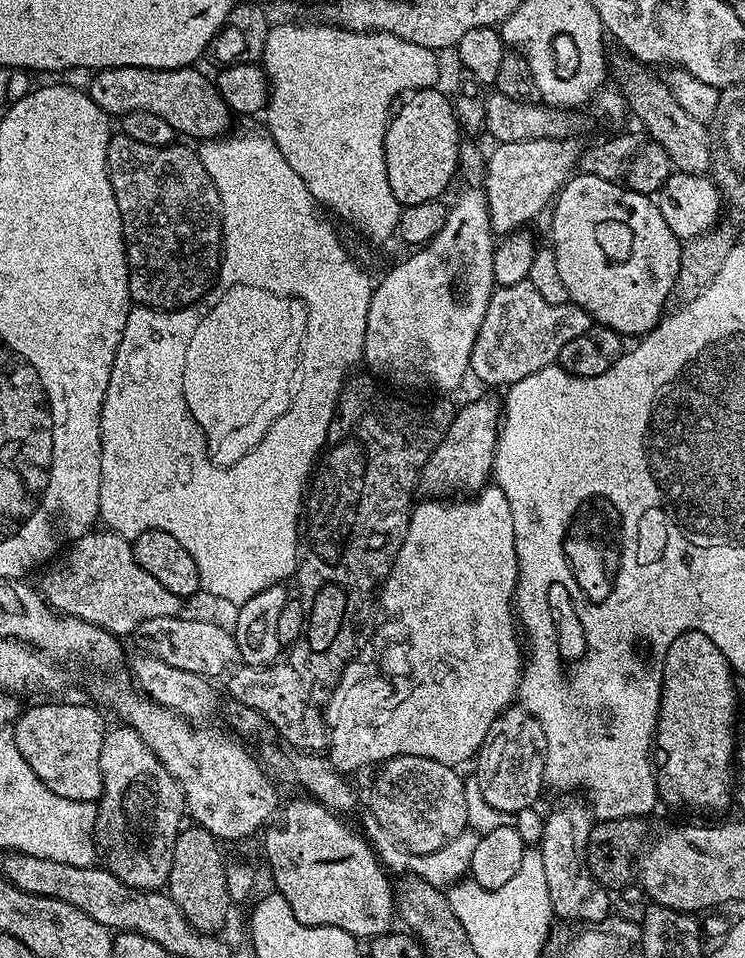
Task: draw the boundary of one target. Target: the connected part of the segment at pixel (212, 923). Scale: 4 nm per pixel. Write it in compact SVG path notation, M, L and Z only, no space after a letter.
M199 826L185 827L176 839L174 862L166 891L182 910L184 917L200 932L216 934L221 931L230 911L227 892L226 859L220 853L222 847L210 830Z

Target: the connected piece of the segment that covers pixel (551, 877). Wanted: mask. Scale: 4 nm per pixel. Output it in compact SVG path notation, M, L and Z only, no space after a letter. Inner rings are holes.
M587 803L564 804L544 816L544 829L538 841L540 865L546 874L546 890L550 890L553 913L564 920L581 920L584 926L609 919L609 889L601 886L588 869L588 839L594 823Z

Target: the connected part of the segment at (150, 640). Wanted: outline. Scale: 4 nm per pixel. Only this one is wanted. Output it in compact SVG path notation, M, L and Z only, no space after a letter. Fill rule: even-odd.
M181 614L170 618L146 618L146 622L142 622L142 626L138 626L134 633L139 651L145 656L166 662L166 666L174 666L190 674L205 678L223 677L238 660L235 635L212 620L187 620L186 616Z

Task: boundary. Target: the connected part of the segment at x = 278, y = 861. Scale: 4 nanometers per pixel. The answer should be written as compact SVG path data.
M304 798L308 800L292 800L288 805L281 807L278 812L278 819L275 822L268 824L263 829L262 837L264 836L264 856L268 859L267 871L271 873L276 883L275 891L281 896L285 896L292 903L292 909L295 910L296 916L304 924L310 926L318 926L325 924L326 926L339 926L342 930L346 930L350 935L357 938L371 938L373 936L385 936L394 928L394 884L390 879L389 873L386 871L383 864L380 863L379 856L376 855L372 845L363 835L360 836L356 832L351 832L346 825L343 824L341 817L333 812L327 804L315 799Z

